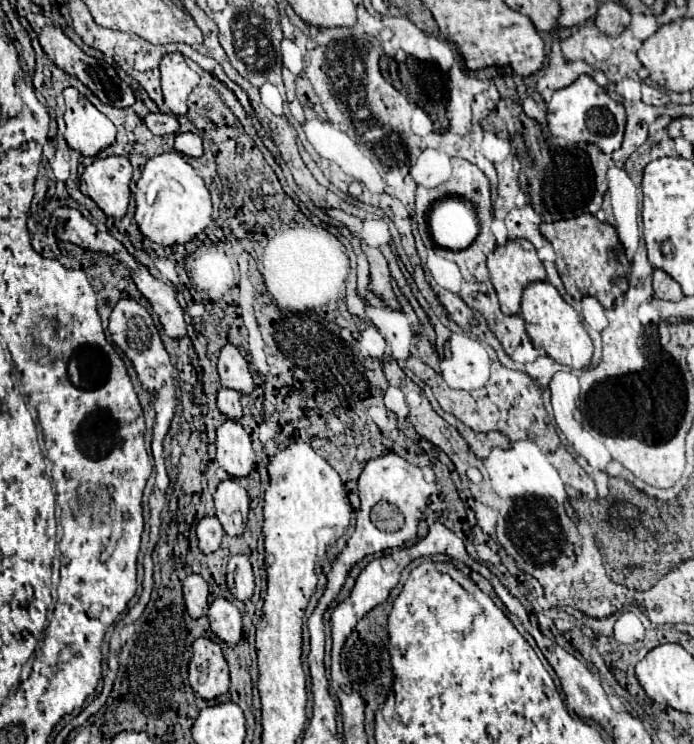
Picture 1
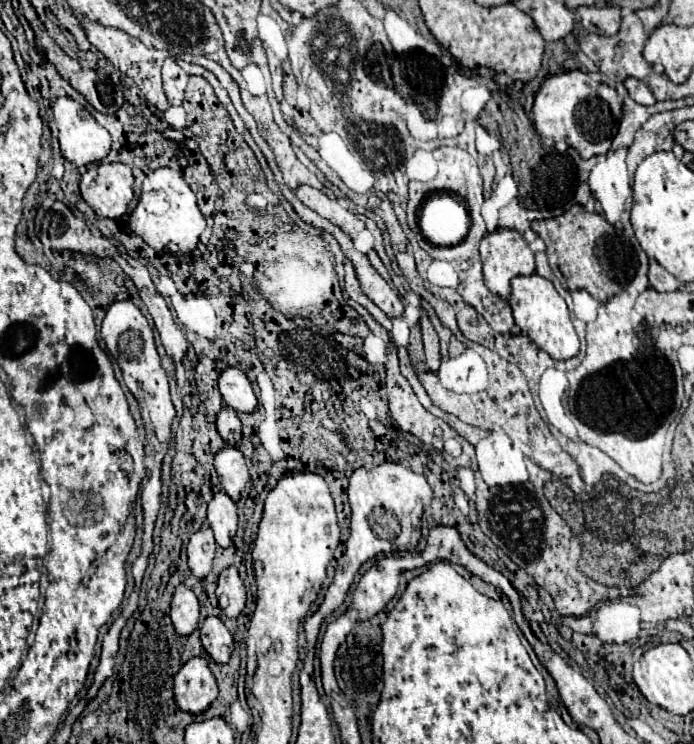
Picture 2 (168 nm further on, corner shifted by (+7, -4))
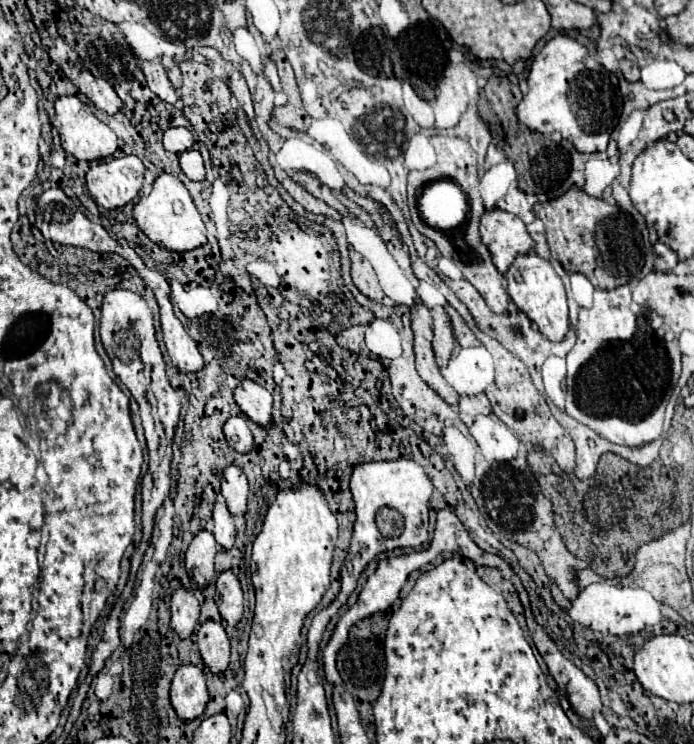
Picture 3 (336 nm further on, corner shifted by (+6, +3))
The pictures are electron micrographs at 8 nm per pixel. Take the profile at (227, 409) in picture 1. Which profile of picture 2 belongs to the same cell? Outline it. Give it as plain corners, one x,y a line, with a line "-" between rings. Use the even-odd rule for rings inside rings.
222,405
222,409
218,411
218,433
220,437
228,443
228,445
238,445
240,441
240,431
242,431
242,423
238,419
238,413
230,407
230,405

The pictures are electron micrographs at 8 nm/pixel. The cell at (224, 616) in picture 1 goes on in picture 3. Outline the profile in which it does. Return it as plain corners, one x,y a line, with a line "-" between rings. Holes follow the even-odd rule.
207,620
205,624
201,624
197,632
197,644
199,644
201,660
213,674
221,674
227,670
229,638
223,624
217,624
213,620

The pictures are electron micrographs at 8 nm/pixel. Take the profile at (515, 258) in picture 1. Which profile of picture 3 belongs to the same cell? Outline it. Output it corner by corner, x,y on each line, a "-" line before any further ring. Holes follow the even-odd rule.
501,208
485,210
481,216
479,232
483,244
493,256
493,264
503,274
517,254
529,254
535,250
535,242
529,236
523,220

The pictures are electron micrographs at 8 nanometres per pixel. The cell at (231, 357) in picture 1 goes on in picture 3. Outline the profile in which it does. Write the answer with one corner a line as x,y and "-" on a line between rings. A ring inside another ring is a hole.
243,380
235,390
235,402
239,404
241,412
255,422
257,426
269,430
273,424
273,396
259,384
251,380

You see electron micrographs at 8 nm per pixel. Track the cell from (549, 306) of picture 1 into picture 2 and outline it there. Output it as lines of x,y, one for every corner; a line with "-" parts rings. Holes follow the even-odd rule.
536,273
528,275
528,277
514,277
508,303
512,307
514,321
520,327
520,331
524,335
528,335
554,361
566,361
566,359
572,359
572,357
578,355
580,339
578,339
578,335
572,327
568,307
548,279
544,279

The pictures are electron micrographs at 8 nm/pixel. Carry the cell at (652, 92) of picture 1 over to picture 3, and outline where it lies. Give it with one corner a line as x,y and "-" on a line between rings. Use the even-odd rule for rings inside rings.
619,60
619,68
627,80
639,80
639,66
631,60

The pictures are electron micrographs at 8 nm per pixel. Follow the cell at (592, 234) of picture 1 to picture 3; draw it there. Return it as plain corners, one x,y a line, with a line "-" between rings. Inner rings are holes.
571,186
563,196
555,198
555,200
533,206
533,214
537,218
541,218
545,224
545,234
547,234
551,254
563,264
563,268
567,272
585,274
591,280
591,284
601,290
613,290
613,288
621,286
621,280
617,280
605,268
601,268
600,260
597,261
595,228
597,228
597,220
603,220
605,216
609,216
609,212
617,212
617,208
609,208
609,204
605,200
589,196
587,192
583,192
577,186

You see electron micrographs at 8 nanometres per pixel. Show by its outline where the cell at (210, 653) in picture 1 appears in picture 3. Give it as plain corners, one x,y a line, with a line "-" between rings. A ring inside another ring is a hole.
187,664
179,666
171,682
171,706
181,722
203,716
207,706
207,682
201,668

